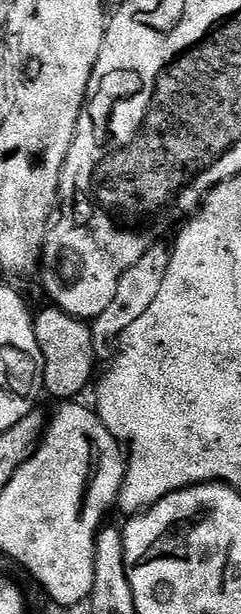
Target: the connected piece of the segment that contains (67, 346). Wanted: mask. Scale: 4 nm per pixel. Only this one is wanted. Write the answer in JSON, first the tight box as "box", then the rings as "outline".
{"box":[35,306,98,402],"outline":[[[47,306],[35,313],[36,341],[44,359],[44,392],[57,396],[57,401],[72,402],[88,383],[91,385],[92,371],[98,367],[94,354],[91,327],[78,316],[55,306]]]}

